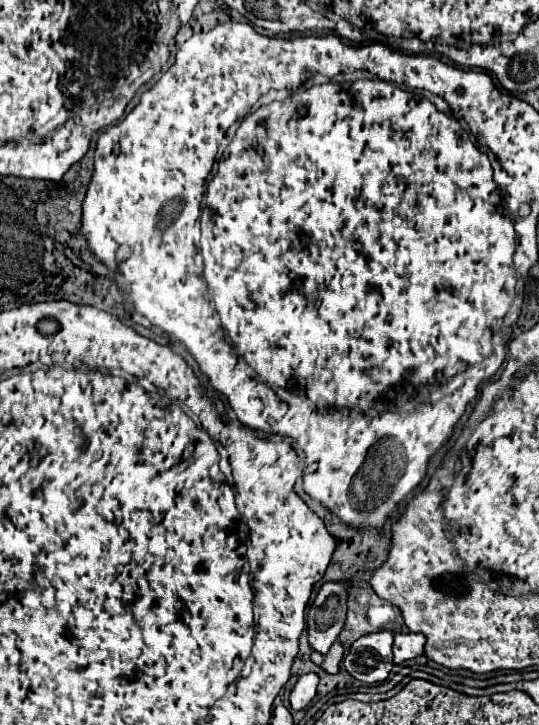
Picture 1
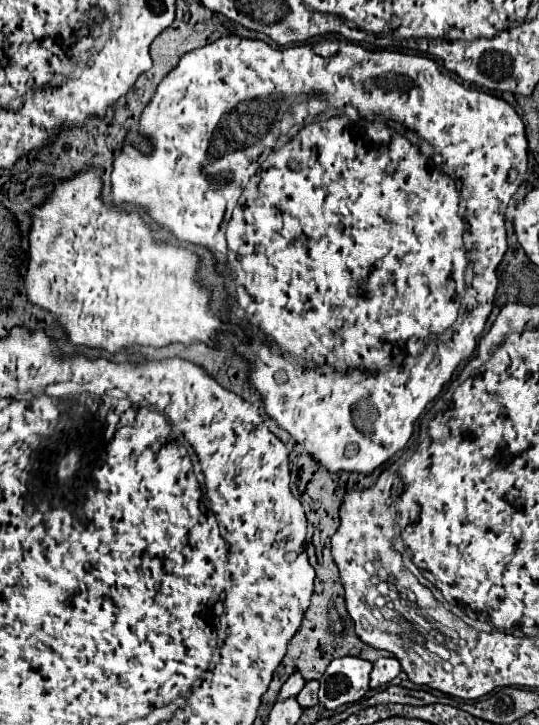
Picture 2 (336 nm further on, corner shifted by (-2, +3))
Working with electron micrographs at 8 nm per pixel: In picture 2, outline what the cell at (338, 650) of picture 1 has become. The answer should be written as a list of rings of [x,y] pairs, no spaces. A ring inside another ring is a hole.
[[[309,681],[301,693],[297,695],[297,703],[301,703],[303,709],[315,707],[317,705],[317,691],[319,691],[319,681]]]

